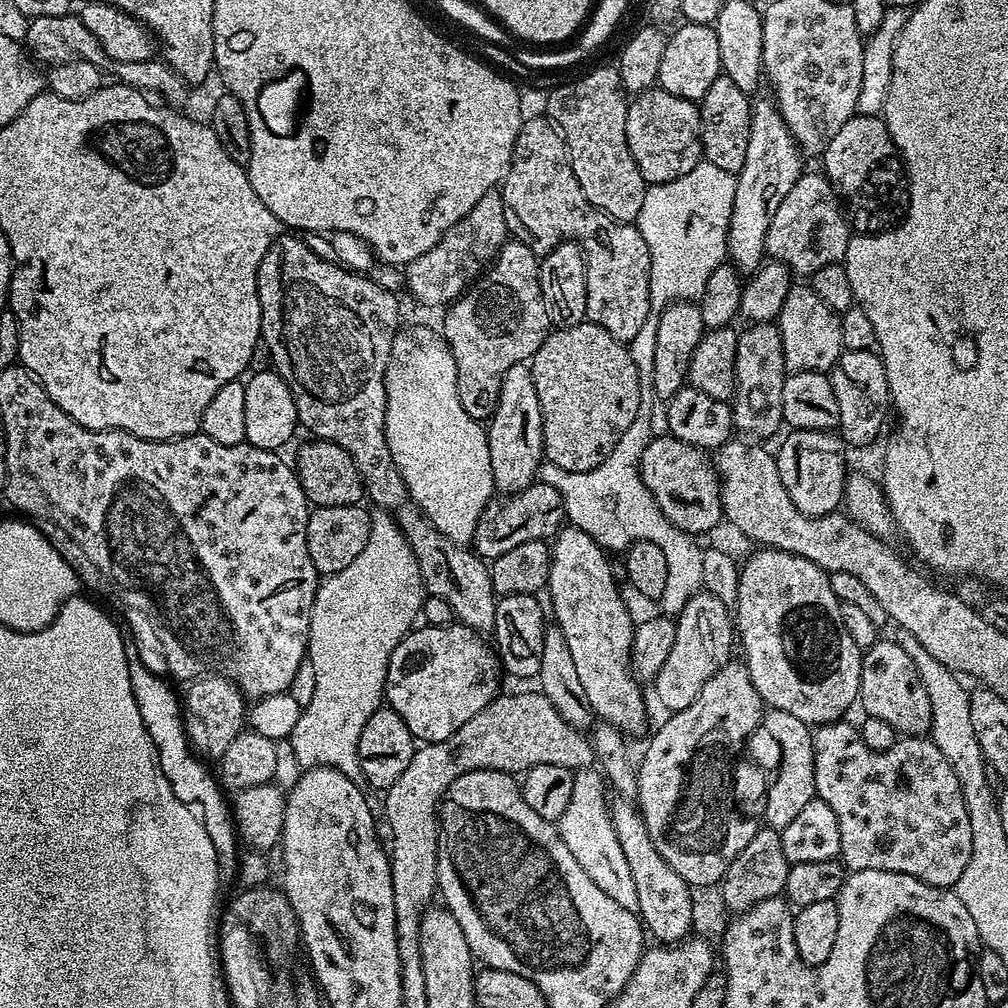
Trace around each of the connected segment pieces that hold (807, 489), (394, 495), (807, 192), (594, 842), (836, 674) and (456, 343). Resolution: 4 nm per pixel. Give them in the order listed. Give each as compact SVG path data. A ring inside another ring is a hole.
M797 428L787 433L789 436L780 444L780 449L775 449L774 455L778 474L782 478L782 486L786 486L786 494L790 494L790 502L802 510L807 516L825 516L837 511L845 503L844 452L846 445L835 431L823 432L822 430L802 430Z
M281 234L277 236L275 242L270 246L270 250L266 250L266 258L262 258L262 262L258 266L258 278L256 279L258 302L260 303L260 334L262 344L263 347L268 347L268 352L272 355L271 367L286 382L286 386L290 386L290 390L294 394L294 406L296 407L296 419L299 427L303 431L305 428L306 431L312 432L308 434L311 434L315 439L329 440L338 446L342 446L342 450L346 450L346 454L350 454L350 458L354 458L354 466L360 472L360 478L364 482L364 491L367 499L369 501L372 499L379 509L389 513L400 528L400 533L406 538L406 542L418 562L418 570L424 583L425 593L429 596L445 599L450 605L450 610L454 610L456 620L461 624L465 624L467 628L472 628L475 632L481 634L491 633L496 626L496 601L498 597L496 591L492 588L492 574L489 565L481 557L477 556L475 551L469 550L465 545L456 544L448 536L443 536L424 517L424 511L410 499L406 482L390 454L390 446L386 446L386 434L384 433L384 423L386 422L386 386L384 385L384 375L388 369L388 361L392 359L392 344L396 340L398 329L401 327L401 325L399 326L400 304L396 301L397 293L389 290L384 284L382 286L375 284L372 280L367 280L370 279L367 275L356 271L349 271L331 259L328 259L329 261L323 260L310 245L303 244L299 238L301 239L296 234Z
M808 170L790 186L790 194L786 194L778 210L774 210L770 230L766 230L764 251L771 259L785 264L797 277L811 278L822 266L843 261L849 239L850 220L842 207L840 193L823 171Z
M595 767L579 769L574 775L574 794L570 794L570 806L560 815L558 827L562 842L570 846L570 854L578 858L578 866L586 870L590 882L602 890L618 906L635 909L634 878L630 878L630 866L626 866L626 857L622 855L622 846L618 846L618 834L612 825L609 801L604 801L606 781Z
M767 546L757 547L755 551L743 561L739 573L738 596L734 601L734 628L738 633L739 647L740 644L744 647L742 660L743 663L748 665L750 682L754 682L754 690L758 690L761 701L763 701L768 708L786 710L786 714L794 714L794 718L802 718L802 722L806 722L809 726L835 724L837 720L845 715L844 711L846 711L851 704L855 705L857 703L860 695L862 649L854 642L854 638L850 638L850 630L846 630L846 626L842 622L841 602L834 594L834 590L830 590L830 582L828 581L829 573L823 572L814 562L810 562L798 554L790 554L789 552L783 552L777 548Z
M509 239L500 248L500 253L490 267L459 298L447 305L444 316L442 339L452 351L456 363L456 389L458 402L470 418L487 421L498 406L500 397L500 377L510 366L531 361L533 354L542 346L542 342L553 327L550 305L542 294L540 285L541 257L530 250L520 240Z

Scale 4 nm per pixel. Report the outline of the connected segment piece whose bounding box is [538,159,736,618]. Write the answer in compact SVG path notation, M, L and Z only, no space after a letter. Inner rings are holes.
M701 159L690 174L682 174L682 178L647 185L642 210L634 223L640 229L642 238L646 238L646 246L650 246L650 306L653 311L646 322L642 322L642 330L627 341L628 353L630 358L634 358L640 379L639 412L614 450L594 470L570 472L546 462L538 473L539 481L552 486L563 498L567 521L589 534L601 548L610 552L624 552L638 541L653 542L661 547L666 559L667 576L658 607L663 615L673 618L679 616L686 602L703 589L704 551L701 545L697 545L699 543L695 537L678 530L662 514L661 507L642 482L640 474L642 451L654 435L650 414L656 400L652 390L652 371L658 318L666 306L680 300L695 301L702 290L706 290L706 278L710 278L710 274L725 263L735 189L736 176L706 159Z

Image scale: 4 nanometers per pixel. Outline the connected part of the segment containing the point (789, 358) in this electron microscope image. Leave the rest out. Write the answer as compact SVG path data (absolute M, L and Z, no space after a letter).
M793 283L790 294L786 294L786 302L782 302L778 323L782 334L784 367L788 372L828 372L838 362L841 352L845 351L840 316L826 306L826 302L822 302L822 298L818 298L807 283Z

